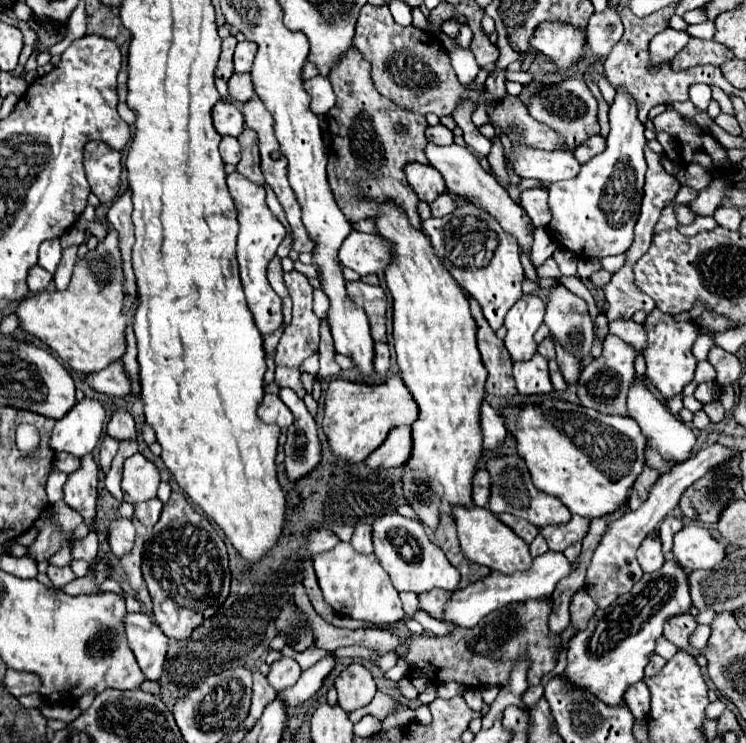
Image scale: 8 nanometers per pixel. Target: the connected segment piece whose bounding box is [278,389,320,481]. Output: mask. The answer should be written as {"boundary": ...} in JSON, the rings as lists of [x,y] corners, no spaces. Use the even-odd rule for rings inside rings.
{"boundary":[[[280,389],[280,399],[294,413],[296,421],[286,433],[284,443],[284,465],[290,481],[304,477],[320,463],[320,441],[314,425],[314,417],[310,415],[306,403],[290,389]]]}

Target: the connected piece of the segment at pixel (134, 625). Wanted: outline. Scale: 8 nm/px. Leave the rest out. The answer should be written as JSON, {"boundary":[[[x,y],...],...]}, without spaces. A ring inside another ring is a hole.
{"boundary":[[[126,613],[124,619],[126,639],[128,645],[150,681],[158,681],[162,673],[162,665],[166,659],[168,649],[168,637],[162,633],[162,629],[146,615],[146,613]]]}

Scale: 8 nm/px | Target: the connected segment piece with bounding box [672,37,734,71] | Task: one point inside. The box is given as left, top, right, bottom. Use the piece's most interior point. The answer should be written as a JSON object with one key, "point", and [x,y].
{"point":[697,52]}

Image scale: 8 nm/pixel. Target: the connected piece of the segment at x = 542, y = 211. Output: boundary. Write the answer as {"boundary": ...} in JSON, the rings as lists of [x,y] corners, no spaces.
{"boundary":[[[526,189],[520,195],[522,209],[532,217],[534,227],[546,227],[550,223],[550,209],[548,209],[548,193],[542,189]]]}

